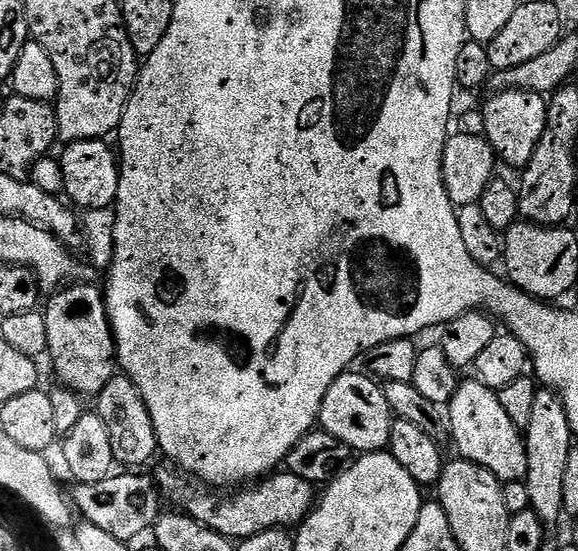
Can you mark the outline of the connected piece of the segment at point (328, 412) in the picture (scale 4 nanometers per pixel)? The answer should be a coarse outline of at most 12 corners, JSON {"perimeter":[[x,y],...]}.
{"perimeter":[[371,376],[332,381],[321,430],[354,453],[387,450],[395,416]]}

